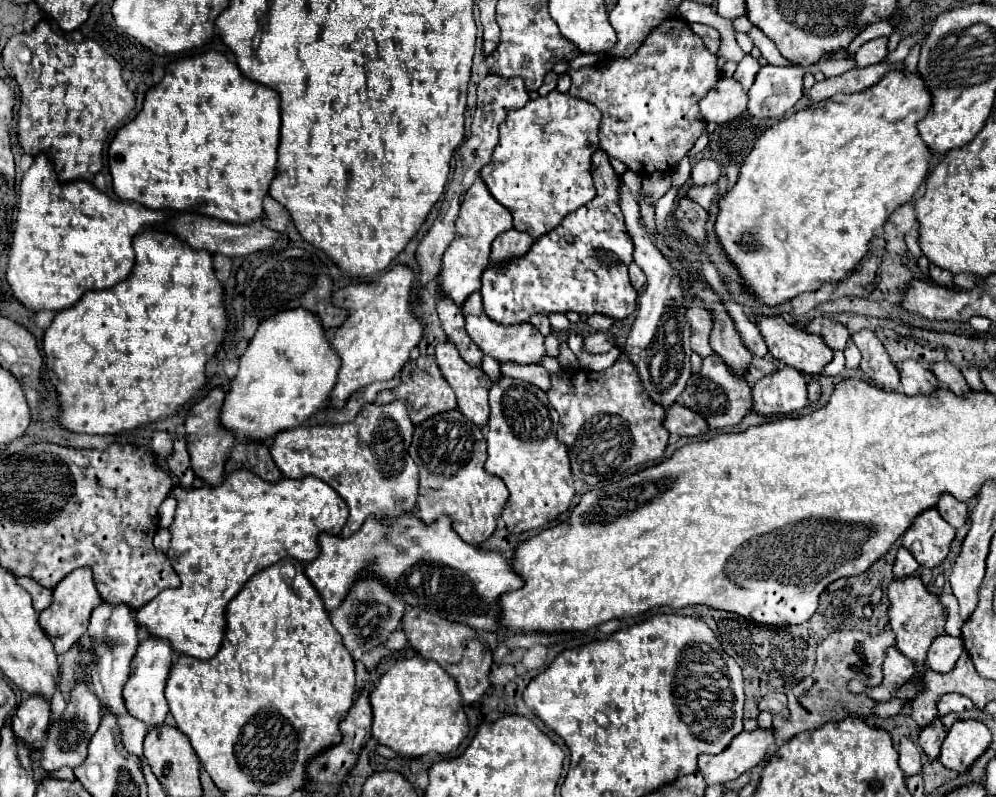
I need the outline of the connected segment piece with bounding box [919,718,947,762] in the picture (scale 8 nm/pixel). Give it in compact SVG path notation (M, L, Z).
M939 718L935 720L933 726L921 730L921 734L919 734L919 746L923 748L923 752L925 752L925 756L927 756L929 762L933 762L933 760L939 758L941 744L943 744L945 736L947 736L947 732L943 730L943 724L941 724Z

